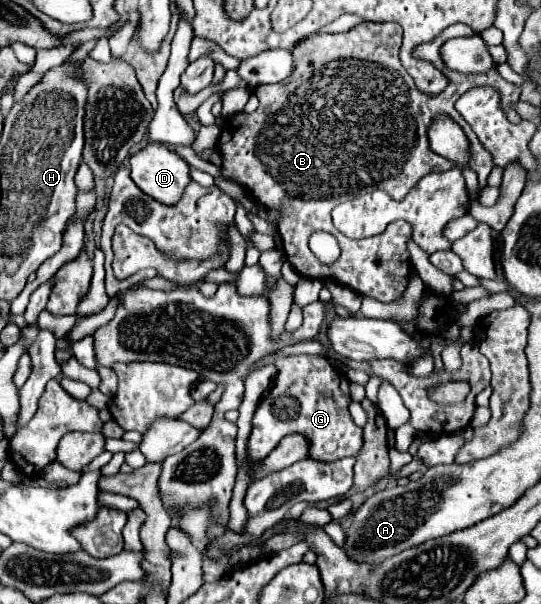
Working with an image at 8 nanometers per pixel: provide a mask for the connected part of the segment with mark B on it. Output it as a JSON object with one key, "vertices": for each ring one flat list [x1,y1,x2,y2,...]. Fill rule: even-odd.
{"vertices":[[362,23,346,33,322,33,308,37,306,41,296,43,292,49,294,57,294,71,286,83,272,83,272,85,260,85,260,107,246,115,238,113,230,119,224,121,222,133,220,133,220,153,224,159,224,175,230,175,236,179,240,185,246,185,250,195,258,199,262,205,278,205,280,209,286,211,284,221,280,223,280,237,284,245,286,259,292,263,292,267,302,275,302,277,312,277,312,279,334,279,350,289,354,289,360,295,374,297,382,303,390,303,398,299,410,277,410,253,406,249,406,243,412,235,410,223,402,220,391,222,384,233,370,237,370,239,342,239,342,233,332,225,330,211,342,201,348,199,356,193,366,193,366,191,376,191,382,189,390,193,396,199,404,199,408,191,428,173,436,171,446,171,454,167,450,161,442,159,440,155,430,151,430,145,426,141,426,131,428,125,434,121,438,115,446,115,452,121,456,121,472,147,474,153,474,169,478,171,478,182,480,190,486,187,486,177,490,175,494,161,492,155,482,147,470,125,462,119,462,115,454,109,454,101,466,93,470,87,476,85,496,85,496,89,502,95,502,107,512,123,520,123,522,117,516,113,514,105,520,97,520,87,504,81,498,73,498,69,490,69,482,75,458,75,456,71,450,71,444,61,440,59,440,47,452,37,462,37,462,35,472,35,474,31,462,23,452,25,450,29,442,31,436,39,430,43,422,45,420,59,430,61,436,69,446,71,450,85,444,93,438,97,428,97,420,93,412,81,412,77,406,73,406,69,400,63,398,49,402,41,402,27,398,23],[314,231,330,231,342,249,340,259,328,267,318,261,318,257,310,251,308,239]]}

